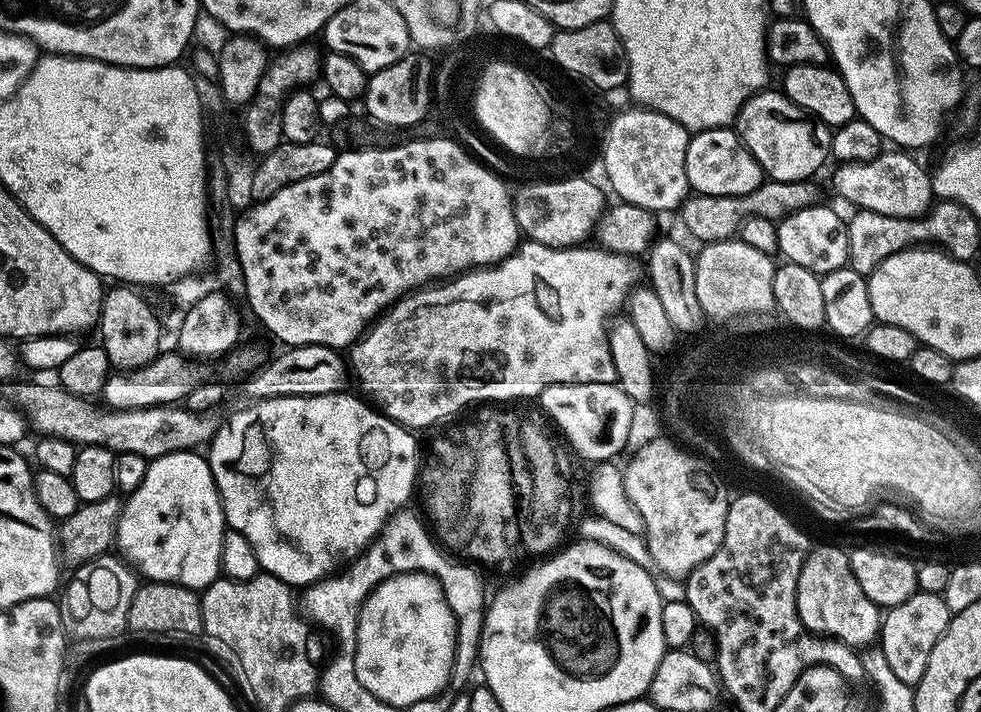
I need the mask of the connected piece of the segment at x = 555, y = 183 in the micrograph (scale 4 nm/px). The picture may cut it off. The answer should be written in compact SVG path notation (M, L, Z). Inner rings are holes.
M579 178L559 179L515 189L516 221L529 241L551 248L574 248L583 245L587 241L584 239L597 231L606 212L606 203L598 185Z

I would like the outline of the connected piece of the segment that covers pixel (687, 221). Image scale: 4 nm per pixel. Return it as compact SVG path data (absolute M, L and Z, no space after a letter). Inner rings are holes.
M765 179L750 194L741 196L702 196L689 195L688 199L680 205L678 217L684 223L684 228L699 242L715 242L718 240L731 240L737 235L738 229L745 220L751 216L766 218L773 222L785 220L790 214L798 210L813 208L821 203L820 192L815 188L812 180L799 180L798 182L778 182Z

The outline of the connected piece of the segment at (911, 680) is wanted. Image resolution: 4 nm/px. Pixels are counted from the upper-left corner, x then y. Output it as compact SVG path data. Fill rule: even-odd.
M916 591L898 606L883 613L878 647L884 651L890 669L899 681L914 686L926 674L926 662L930 662L930 650L942 638L950 619L950 613L941 594Z

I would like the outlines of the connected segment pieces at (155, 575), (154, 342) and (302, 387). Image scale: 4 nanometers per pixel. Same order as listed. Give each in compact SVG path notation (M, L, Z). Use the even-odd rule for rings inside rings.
M196 450L171 452L155 457L149 463L142 486L138 486L138 490L131 492L123 501L116 522L114 544L117 549L120 547L119 555L145 581L203 590L221 575L220 554L225 531L224 507L220 505L207 459Z
M112 286L104 294L104 304L100 307L100 323L98 333L102 339L102 347L110 358L113 369L131 370L144 368L156 359L162 351L160 345L160 330L162 320L152 313L147 302L139 296L137 289L132 286Z
M297 344L284 350L277 360L263 365L255 374L249 375L244 384L248 398L264 400L270 396L325 396L343 392L349 386L350 368L335 348L317 344ZM345 364L345 365L344 365ZM257 375L257 376L256 376Z

